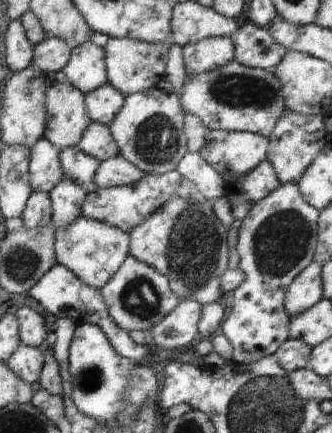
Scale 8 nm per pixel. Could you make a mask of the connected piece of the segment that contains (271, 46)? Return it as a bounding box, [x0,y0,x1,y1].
[233,22,286,70]

